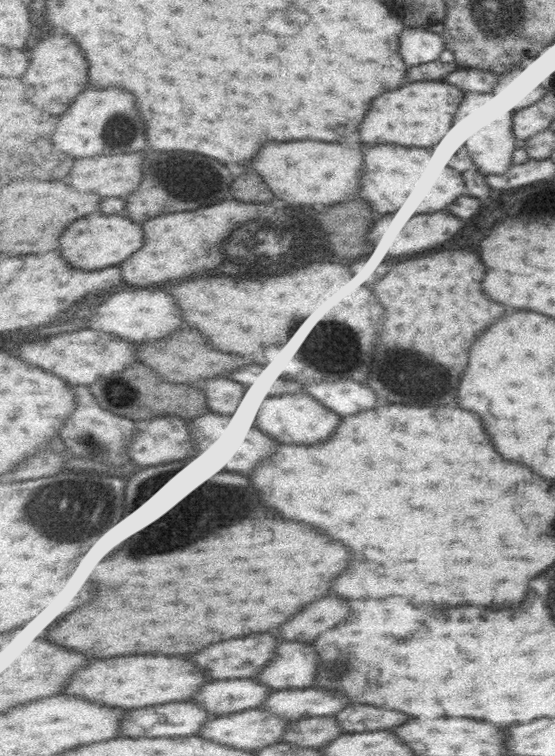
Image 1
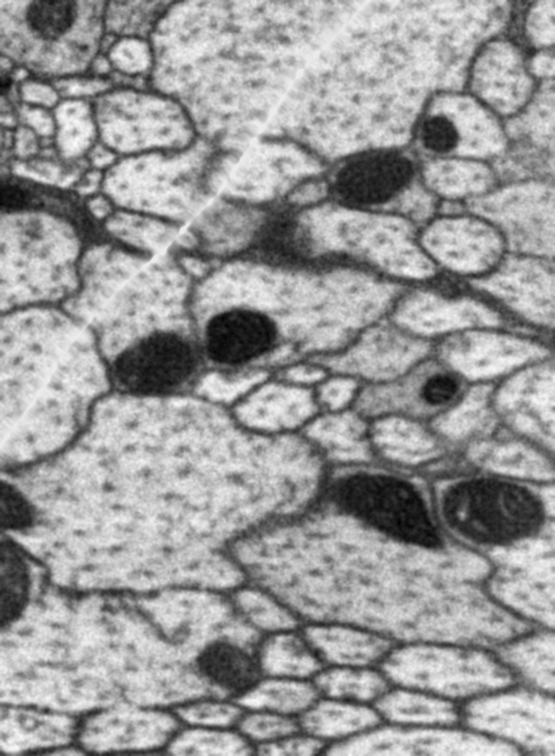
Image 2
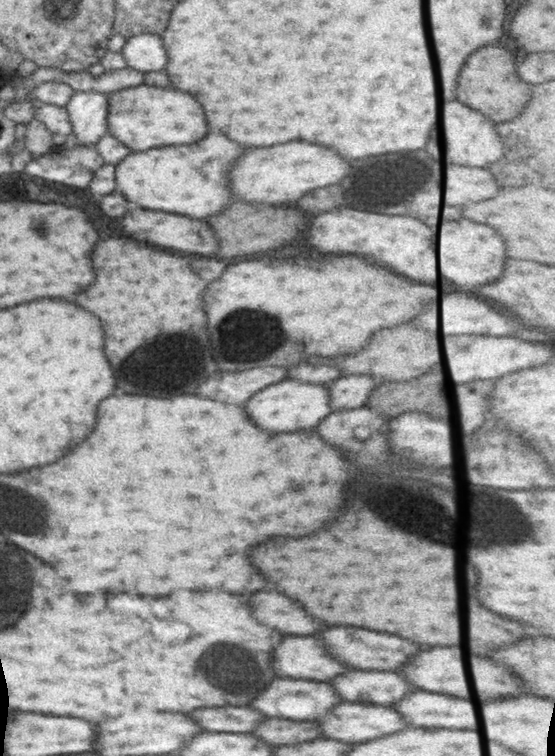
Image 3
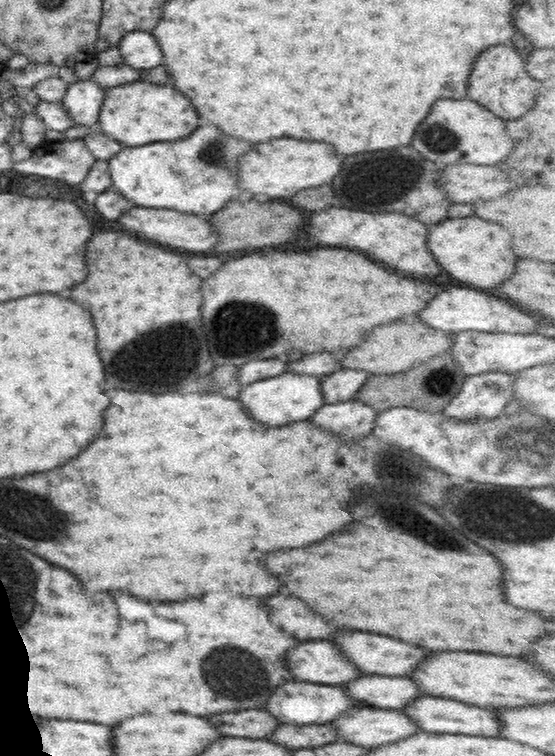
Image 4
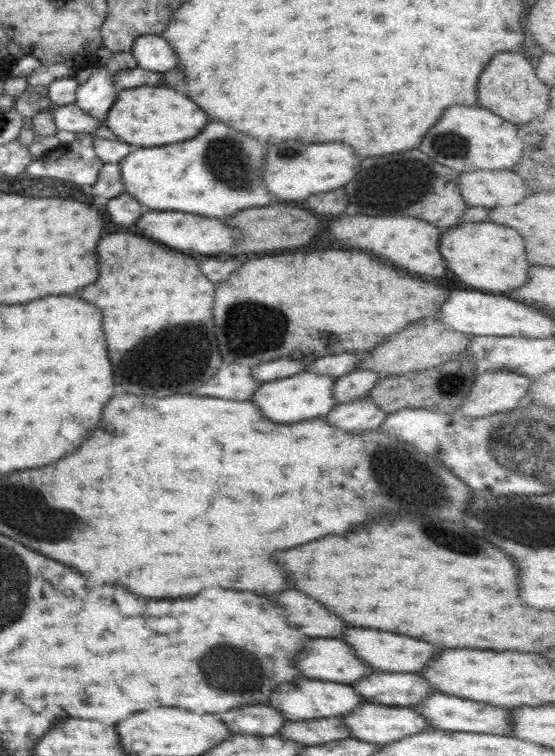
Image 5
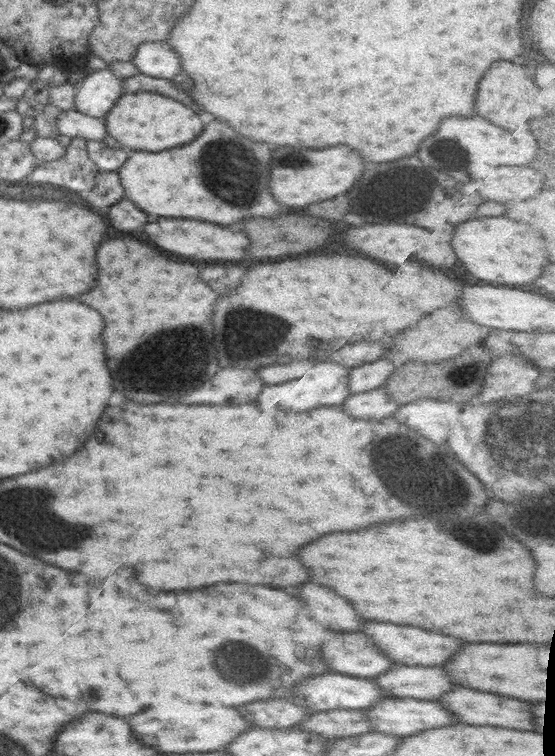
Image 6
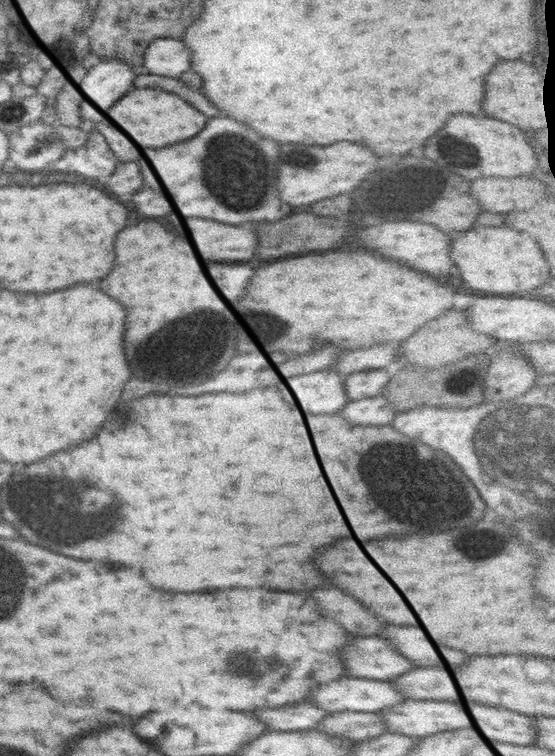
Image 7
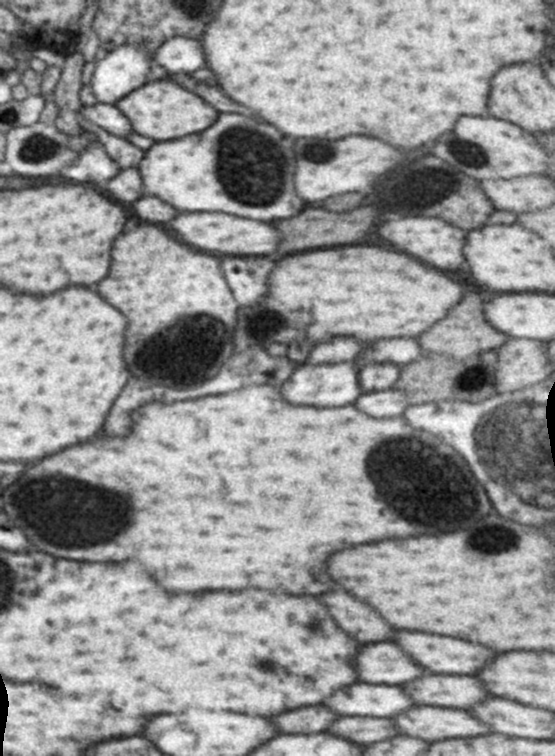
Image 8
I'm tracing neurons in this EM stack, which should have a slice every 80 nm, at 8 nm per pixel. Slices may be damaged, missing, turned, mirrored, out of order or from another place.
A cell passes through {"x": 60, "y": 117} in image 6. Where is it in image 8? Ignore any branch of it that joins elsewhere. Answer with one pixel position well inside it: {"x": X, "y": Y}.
{"x": 106, "y": 116}

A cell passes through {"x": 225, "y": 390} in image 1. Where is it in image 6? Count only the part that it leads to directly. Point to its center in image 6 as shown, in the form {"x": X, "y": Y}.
{"x": 368, "y": 377}

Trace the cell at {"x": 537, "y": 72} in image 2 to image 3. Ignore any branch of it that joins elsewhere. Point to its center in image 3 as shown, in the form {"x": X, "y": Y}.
{"x": 538, "y": 68}

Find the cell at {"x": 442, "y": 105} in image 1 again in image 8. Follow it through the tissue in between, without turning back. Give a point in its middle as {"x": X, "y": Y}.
{"x": 161, "y": 110}

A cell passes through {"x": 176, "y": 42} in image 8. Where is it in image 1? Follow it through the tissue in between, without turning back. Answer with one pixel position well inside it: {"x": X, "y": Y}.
{"x": 419, "y": 46}

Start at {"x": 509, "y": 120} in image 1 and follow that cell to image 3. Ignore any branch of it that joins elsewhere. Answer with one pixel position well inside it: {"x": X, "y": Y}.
{"x": 87, "y": 112}

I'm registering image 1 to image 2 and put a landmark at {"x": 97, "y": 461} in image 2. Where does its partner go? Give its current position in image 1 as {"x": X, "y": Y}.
{"x": 471, "y": 474}

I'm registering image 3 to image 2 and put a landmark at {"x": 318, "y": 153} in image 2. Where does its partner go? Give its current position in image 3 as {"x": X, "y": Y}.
{"x": 326, "y": 155}

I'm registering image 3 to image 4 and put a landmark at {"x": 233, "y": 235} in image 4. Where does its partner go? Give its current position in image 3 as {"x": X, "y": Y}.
{"x": 245, "y": 237}

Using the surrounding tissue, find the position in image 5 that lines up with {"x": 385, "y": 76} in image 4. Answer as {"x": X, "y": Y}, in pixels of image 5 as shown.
{"x": 390, "y": 79}

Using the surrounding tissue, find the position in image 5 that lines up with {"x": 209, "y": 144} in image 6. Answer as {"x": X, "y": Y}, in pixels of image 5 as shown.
{"x": 215, "y": 137}

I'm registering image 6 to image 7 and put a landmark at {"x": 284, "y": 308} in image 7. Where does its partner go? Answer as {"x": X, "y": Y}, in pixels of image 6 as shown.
{"x": 286, "y": 309}

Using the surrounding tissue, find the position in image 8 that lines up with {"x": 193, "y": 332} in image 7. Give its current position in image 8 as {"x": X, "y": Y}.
{"x": 185, "y": 337}

